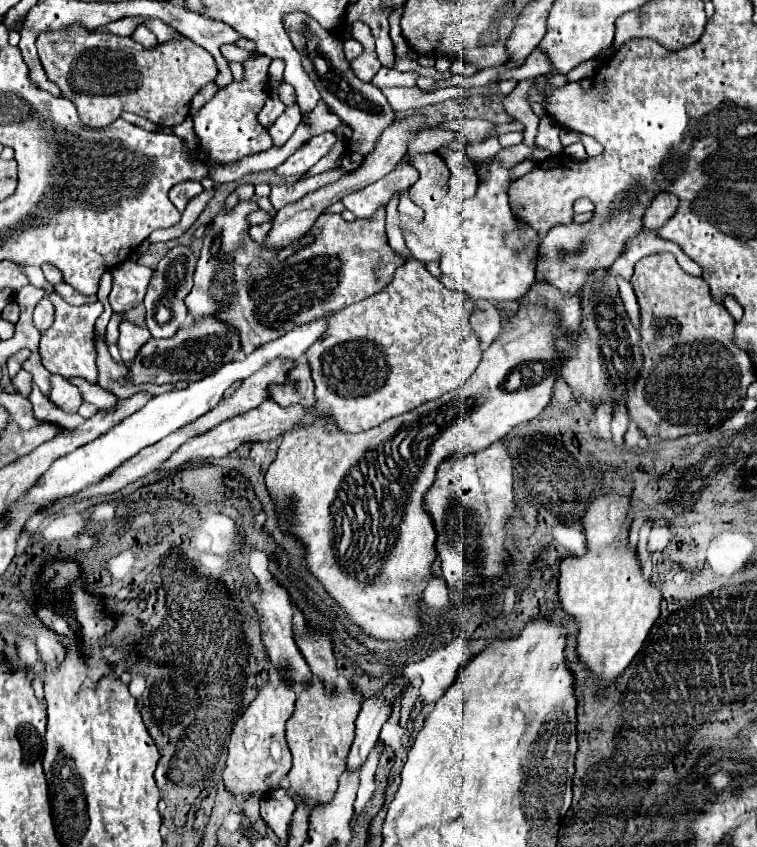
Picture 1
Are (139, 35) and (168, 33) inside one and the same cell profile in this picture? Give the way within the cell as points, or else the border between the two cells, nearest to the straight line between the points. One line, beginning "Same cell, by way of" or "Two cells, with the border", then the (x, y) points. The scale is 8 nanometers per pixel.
Two cells, with the border (143, 25), (147, 26), (148, 30), (151, 30), (156, 35), (156, 38), (158, 39), (159, 43)

